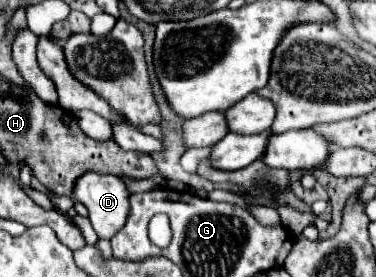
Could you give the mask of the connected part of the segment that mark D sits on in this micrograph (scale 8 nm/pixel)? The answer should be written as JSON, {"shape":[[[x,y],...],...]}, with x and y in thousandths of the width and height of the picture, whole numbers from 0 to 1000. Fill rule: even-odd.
{"shape":[[[234,621],[202,650],[197,722],[234,751],[245,823],[266,859],[293,866],[346,773],[346,693],[319,635]]]}

